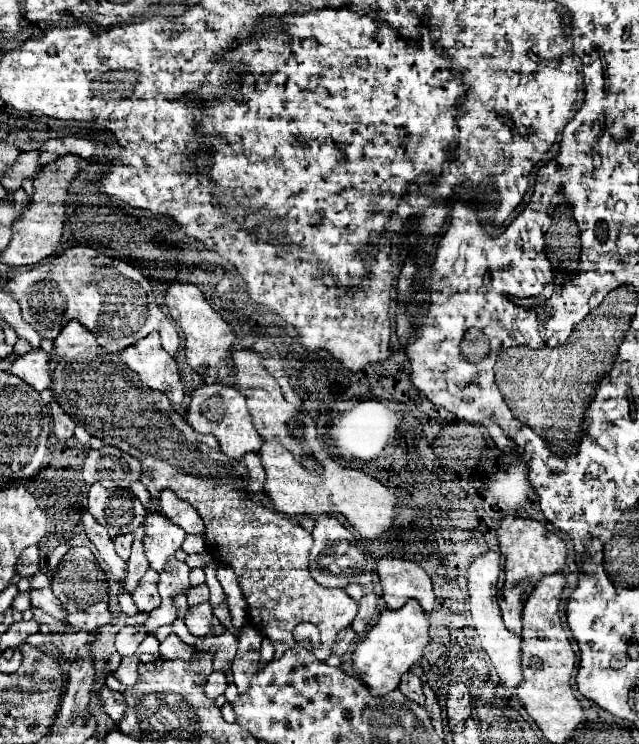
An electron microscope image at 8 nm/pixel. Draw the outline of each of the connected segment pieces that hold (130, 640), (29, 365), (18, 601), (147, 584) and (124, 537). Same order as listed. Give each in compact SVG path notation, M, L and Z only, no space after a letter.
M123 628L119 630L117 638L115 638L115 646L117 652L121 656L133 656L137 652L137 646L143 642L145 632L141 628Z
M31 350L17 358L9 370L11 374L25 380L37 392L43 392L51 386L49 376L49 354L45 350Z
M25 590L25 592L19 592L17 598L13 600L13 610L19 610L19 612L25 612L29 606L31 606L31 590Z
M147 570L145 576L139 580L137 588L133 590L131 598L137 604L139 612L151 612L161 604L159 592L157 592L157 580L159 580L159 572L155 570Z
M121 534L121 536L115 536L113 538L113 544L115 544L115 552L127 560L129 558L129 552L131 552L131 544L133 544L133 534Z

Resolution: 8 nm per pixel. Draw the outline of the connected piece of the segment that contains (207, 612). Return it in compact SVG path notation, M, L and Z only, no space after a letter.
M207 602L207 604L199 604L199 606L189 608L189 612L185 616L185 624L191 634L207 636L215 624L215 614L213 614L211 604Z

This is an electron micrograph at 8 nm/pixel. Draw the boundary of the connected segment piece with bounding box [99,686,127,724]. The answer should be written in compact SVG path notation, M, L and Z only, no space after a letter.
M103 686L99 692L101 692L101 698L99 698L99 700L103 702L105 712L113 718L113 722L115 722L115 724L119 724L119 722L121 722L123 712L125 712L125 706L127 706L125 698L121 696L121 692L113 692L113 690L105 688L105 686Z

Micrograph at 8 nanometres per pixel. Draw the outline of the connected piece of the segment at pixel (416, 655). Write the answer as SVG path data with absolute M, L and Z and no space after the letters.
M409 600L401 610L385 610L379 622L365 634L353 652L353 664L359 678L377 696L387 694L399 686L399 680L423 656L429 642L429 620L419 602Z

